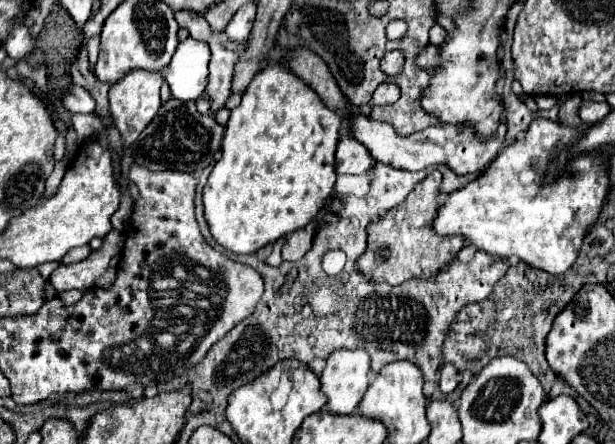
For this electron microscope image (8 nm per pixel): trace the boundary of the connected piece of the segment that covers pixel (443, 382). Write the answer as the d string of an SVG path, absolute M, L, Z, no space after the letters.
M444 364L440 370L440 392L450 394L458 386L458 372L452 364Z

